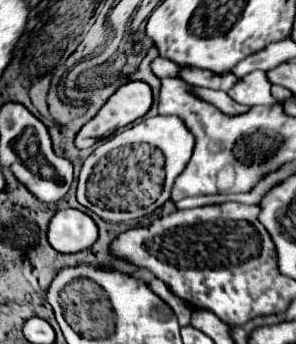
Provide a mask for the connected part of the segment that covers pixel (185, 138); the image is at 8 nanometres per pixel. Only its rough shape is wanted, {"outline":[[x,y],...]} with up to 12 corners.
{"outline":[[156,115],[132,125],[132,143],[174,151],[166,165],[172,183],[188,163],[192,133],[178,117]]}

